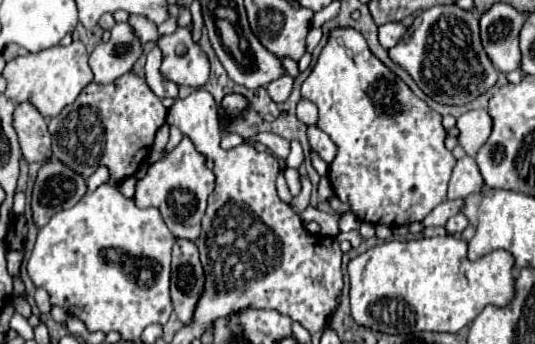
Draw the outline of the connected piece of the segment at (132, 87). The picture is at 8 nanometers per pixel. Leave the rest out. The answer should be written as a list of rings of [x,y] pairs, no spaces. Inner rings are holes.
[[[125,73],[109,85],[89,83],[75,103],[49,121],[53,157],[85,179],[93,175],[99,163],[109,169],[109,185],[115,187],[123,179],[131,177],[149,155],[155,133],[163,125],[163,111],[167,109],[161,105],[161,99],[133,73]],[[99,111],[105,143],[99,143]]]

